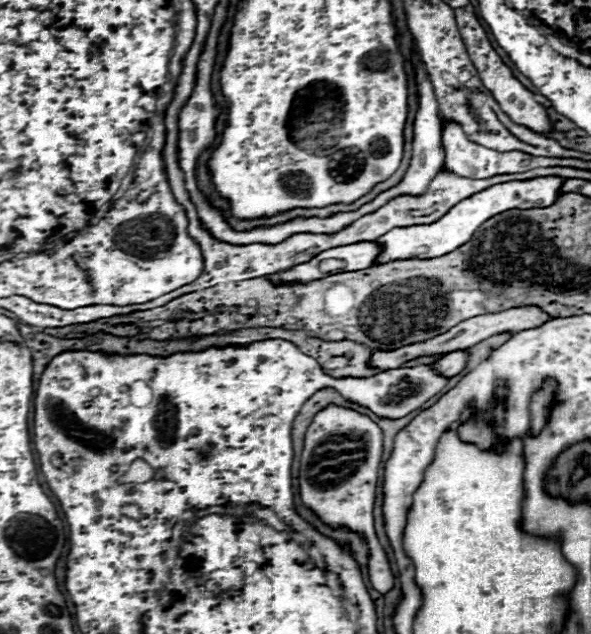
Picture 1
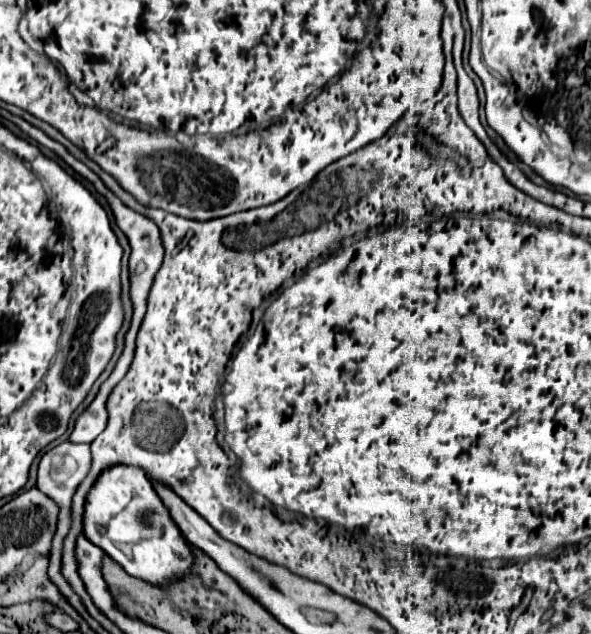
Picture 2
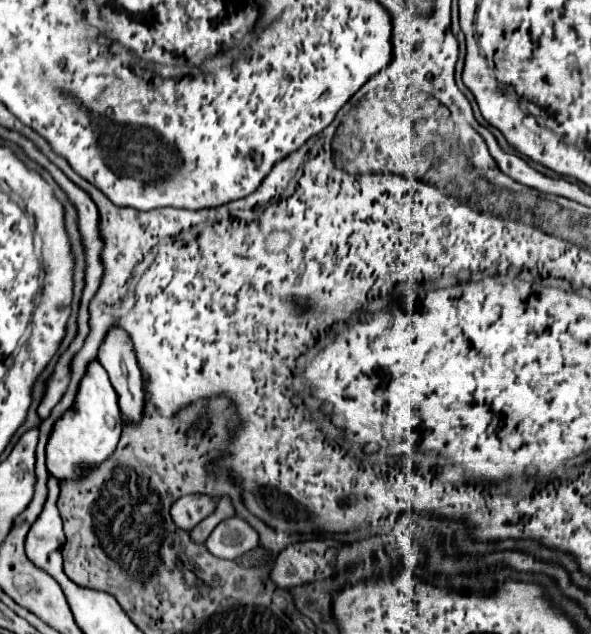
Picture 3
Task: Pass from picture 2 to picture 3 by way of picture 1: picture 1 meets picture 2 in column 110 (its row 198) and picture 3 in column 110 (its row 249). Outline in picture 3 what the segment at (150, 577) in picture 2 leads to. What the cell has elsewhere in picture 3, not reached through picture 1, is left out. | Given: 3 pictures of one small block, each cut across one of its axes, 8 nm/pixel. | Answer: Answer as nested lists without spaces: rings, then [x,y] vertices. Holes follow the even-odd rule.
[[[92,362],[92,366],[88,366],[84,382],[80,384],[76,406],[72,406],[72,410],[68,410],[68,414],[64,414],[60,422],[56,422],[56,428],[50,434],[46,446],[48,472],[60,482],[82,480],[116,452],[120,436],[122,436],[122,414],[116,402],[116,390],[112,390],[108,374],[100,366],[100,362]]]

